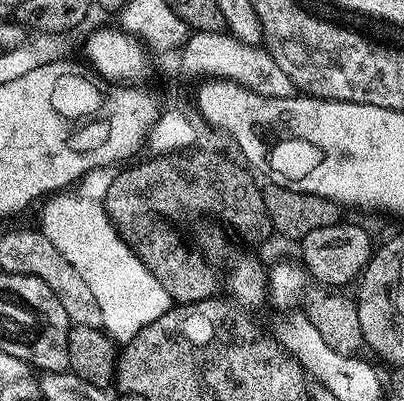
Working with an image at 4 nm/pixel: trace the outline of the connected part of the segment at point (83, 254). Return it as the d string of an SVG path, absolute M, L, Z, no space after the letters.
M100 167L87 172L70 188L52 194L43 204L41 223L39 229L51 241L59 253L63 253L79 277L86 282L95 301L99 304L100 313L103 315L102 328L119 343L131 340L135 333L151 322L157 321L163 313L173 306L172 299L163 285L160 285L149 269L138 259L138 255L123 242L121 235L114 228L109 215L106 213L107 190L111 187L116 172L112 168Z

